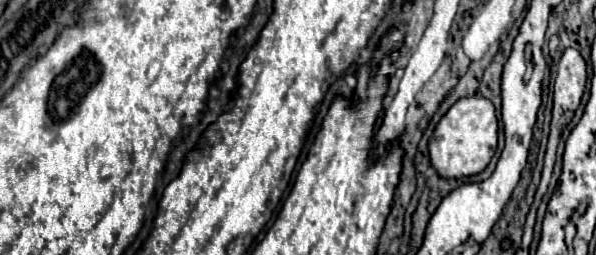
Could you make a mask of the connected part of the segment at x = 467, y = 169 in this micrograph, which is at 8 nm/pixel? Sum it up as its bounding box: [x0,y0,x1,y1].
[427,98,497,178]

